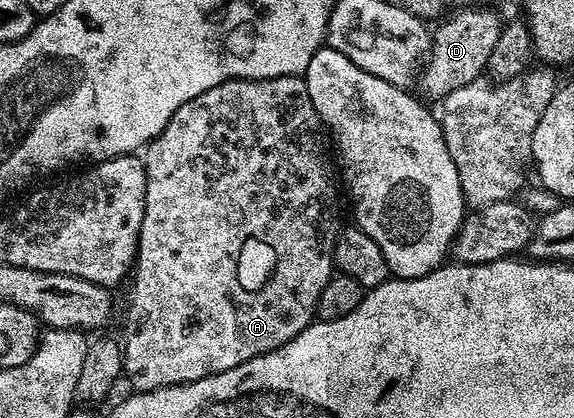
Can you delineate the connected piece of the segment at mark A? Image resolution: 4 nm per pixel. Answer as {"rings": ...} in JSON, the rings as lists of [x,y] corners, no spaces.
{"rings":[[[299,74],[273,79],[223,79],[214,85],[214,89],[206,89],[206,93],[198,93],[198,97],[186,101],[177,109],[174,117],[170,117],[166,129],[162,129],[162,133],[148,144],[142,155],[146,173],[146,201],[140,243],[136,247],[134,274],[131,276],[128,336],[122,339],[122,375],[125,380],[128,378],[133,392],[157,391],[170,385],[193,383],[202,377],[234,369],[255,355],[277,351],[286,345],[286,341],[298,337],[298,333],[305,331],[314,322],[317,318],[316,303],[334,274],[334,245],[342,226],[340,203],[336,200],[338,175],[332,172],[331,158],[326,128],[314,109],[314,101],[310,101],[308,83]]]}

